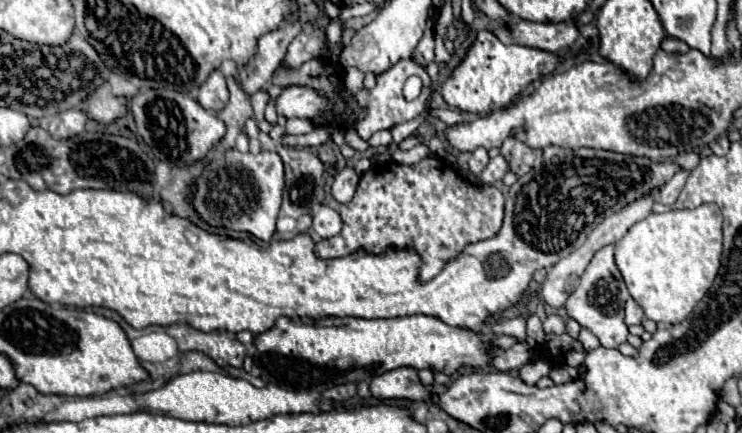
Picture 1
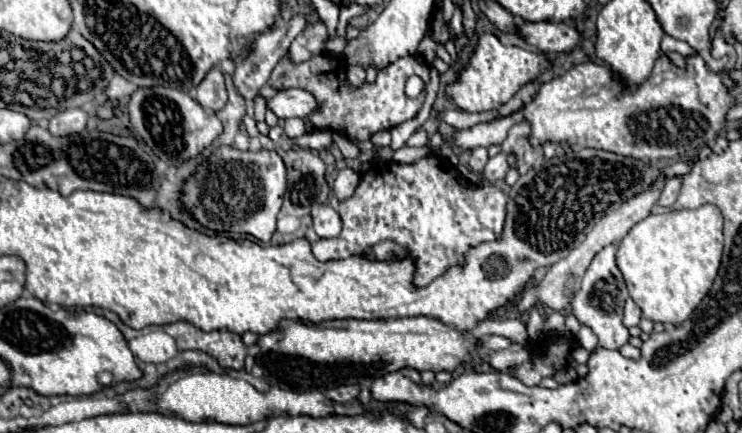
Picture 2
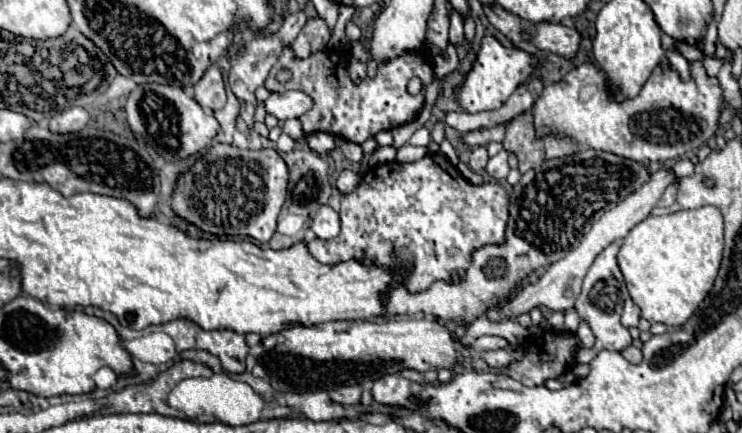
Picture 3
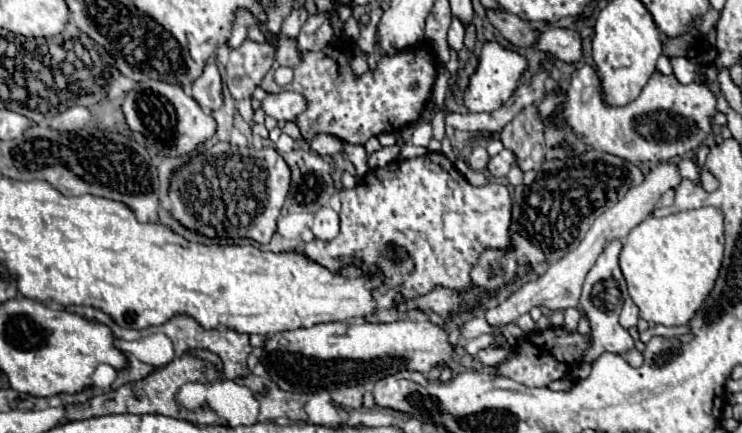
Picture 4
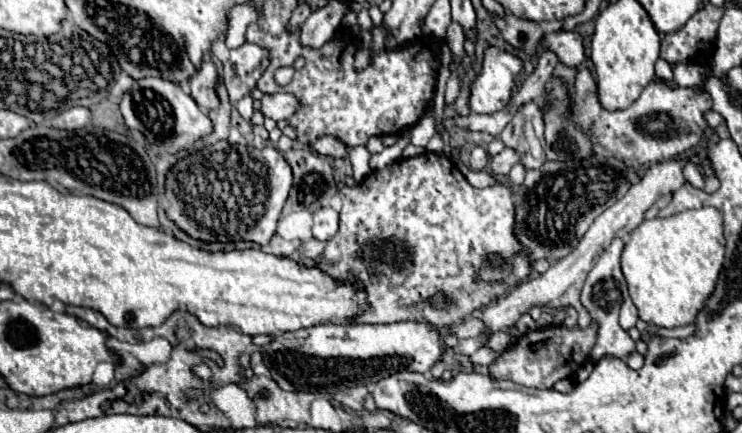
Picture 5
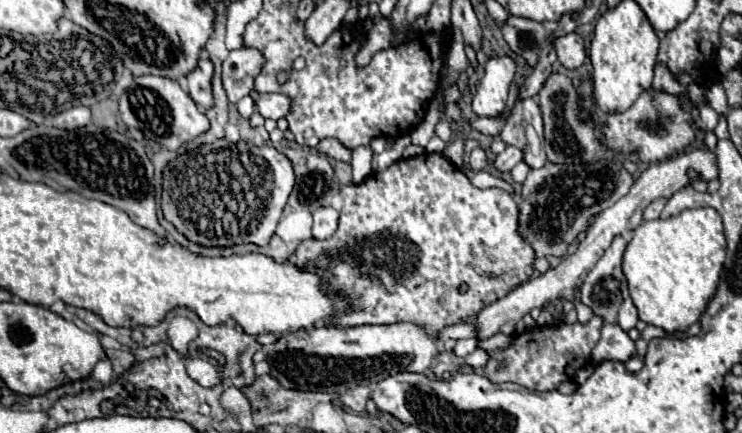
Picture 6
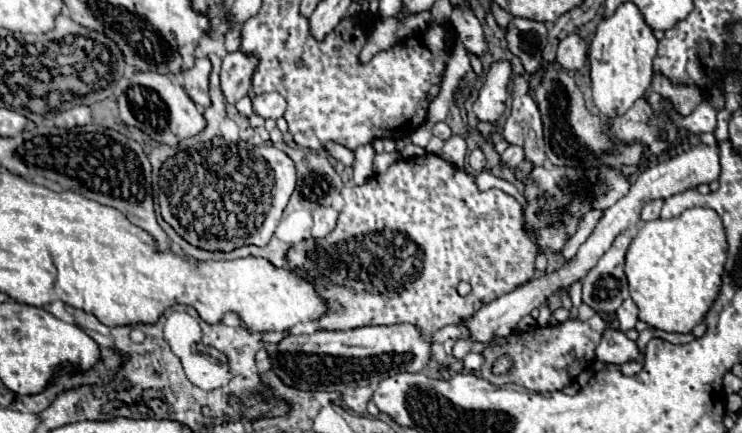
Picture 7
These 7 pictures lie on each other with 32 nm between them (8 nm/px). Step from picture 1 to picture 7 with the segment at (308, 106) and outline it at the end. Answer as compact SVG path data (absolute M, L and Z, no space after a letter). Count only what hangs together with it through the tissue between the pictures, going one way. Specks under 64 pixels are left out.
M272 92L272 94L258 94L252 98L252 108L254 108L254 114L262 116L262 118L280 118L286 110L286 100Z

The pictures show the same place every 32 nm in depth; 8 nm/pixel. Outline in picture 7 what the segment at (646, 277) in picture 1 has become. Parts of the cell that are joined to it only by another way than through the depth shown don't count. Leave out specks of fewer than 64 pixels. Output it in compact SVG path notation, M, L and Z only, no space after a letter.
M690 208L678 218L644 222L626 254L630 298L640 310L640 320L664 332L690 334L694 326L704 322L720 294L726 250L722 220L710 208Z

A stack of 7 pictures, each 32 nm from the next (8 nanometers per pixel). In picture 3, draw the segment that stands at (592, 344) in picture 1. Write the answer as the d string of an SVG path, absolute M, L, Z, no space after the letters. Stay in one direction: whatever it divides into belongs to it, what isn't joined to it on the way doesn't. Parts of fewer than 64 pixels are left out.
M581 321L576 334L580 338L584 348L591 348L594 345L595 337L586 322Z

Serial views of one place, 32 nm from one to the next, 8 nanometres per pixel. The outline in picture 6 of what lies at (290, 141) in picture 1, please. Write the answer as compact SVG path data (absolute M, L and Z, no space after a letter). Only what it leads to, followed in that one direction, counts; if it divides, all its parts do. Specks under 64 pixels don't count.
M328 138L326 142L320 142L320 144L318 144L318 150L324 152L326 156L334 158L334 160L342 160L342 162L346 162L346 164L352 162L352 152L346 150L346 146L342 146L340 142L334 142L332 138Z

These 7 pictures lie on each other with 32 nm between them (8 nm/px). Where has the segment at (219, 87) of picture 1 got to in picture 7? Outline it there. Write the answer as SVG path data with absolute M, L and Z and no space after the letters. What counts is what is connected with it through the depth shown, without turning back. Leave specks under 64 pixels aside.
M196 58L194 68L182 70L184 78L184 90L194 100L194 104L206 108L210 104L208 96L208 74L210 74L210 60L208 58Z

